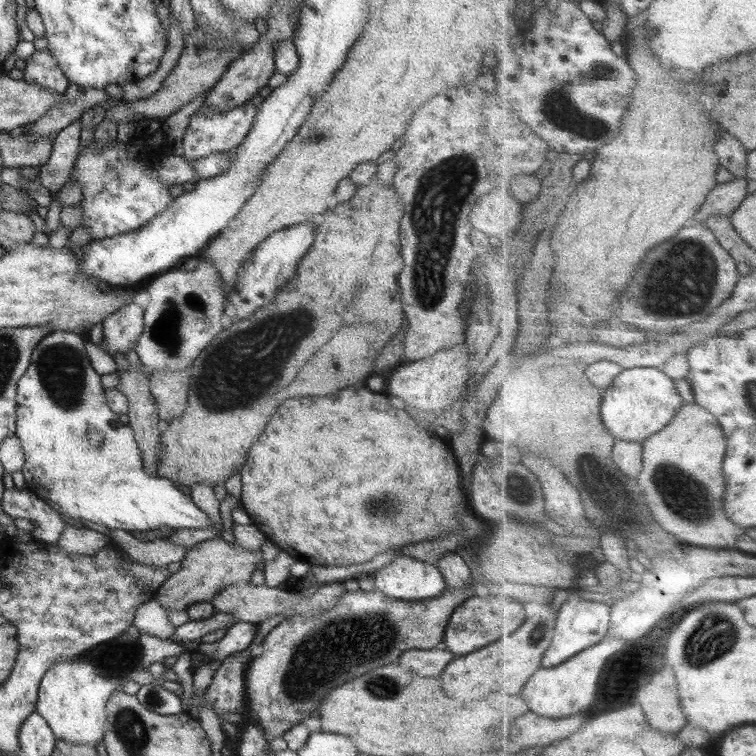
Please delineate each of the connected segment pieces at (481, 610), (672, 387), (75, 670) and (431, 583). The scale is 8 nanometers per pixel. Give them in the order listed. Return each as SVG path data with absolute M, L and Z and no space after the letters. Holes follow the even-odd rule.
M474 596L469 597L456 611L450 616L447 628L444 630L443 642L447 650L455 656L465 656L476 650L481 650L489 646L496 639L500 639L506 634L508 638L522 629L530 618L533 604L530 604L528 596ZM526 602L526 604L522 604Z
M660 367L631 368L616 378L604 396L604 421L619 440L644 443L672 424L683 410L686 400L680 394L675 378Z
M83 656L57 663L40 680L36 713L44 718L57 739L60 738L60 740L72 742L72 744L88 744L88 746L96 748L108 730L106 721L108 699L113 692L123 689L128 681L134 681L140 686L158 683L158 685L164 686L179 697L183 695L183 686L180 682L174 680L173 676L165 680L158 680L146 670L134 669L126 676L119 678L107 677L96 670L91 662L81 659L83 659Z
M396 556L390 564L375 571L376 589L394 599L421 602L441 596L447 585L434 564Z

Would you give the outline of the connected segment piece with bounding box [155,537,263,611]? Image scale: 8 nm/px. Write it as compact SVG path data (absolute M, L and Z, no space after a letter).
M223 537L204 540L188 547L188 554L184 554L180 570L172 573L163 586L160 586L155 600L168 611L186 611L199 602L211 602L226 587L250 582L260 561L263 561L261 550L246 550L240 544L228 542Z

